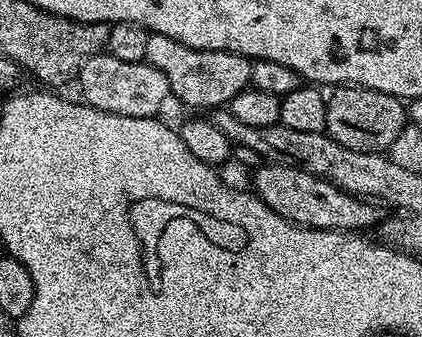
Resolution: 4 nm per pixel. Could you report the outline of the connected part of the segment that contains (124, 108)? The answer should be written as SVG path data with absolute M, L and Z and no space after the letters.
M108 53L92 55L82 65L80 83L80 98L89 106L123 117L152 119L158 114L157 110L171 99L167 77L163 77L159 69L147 62L119 61L119 57Z

